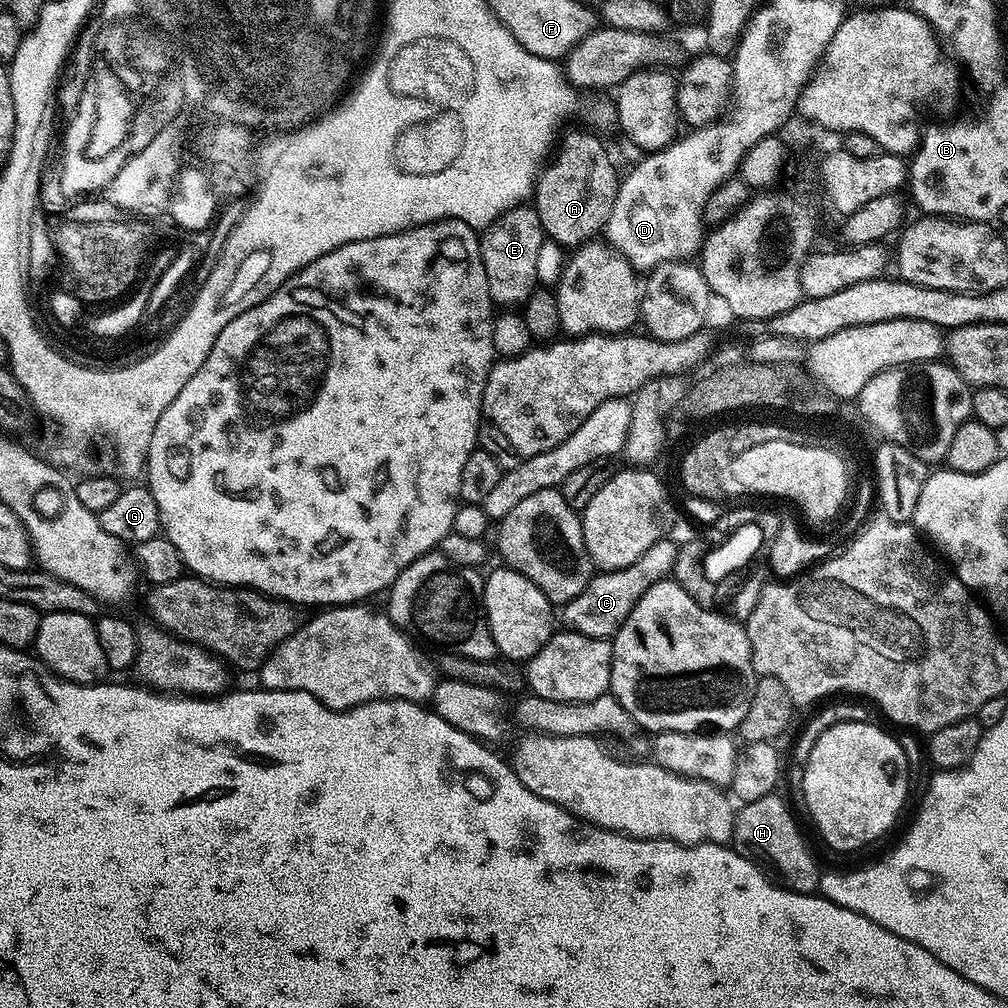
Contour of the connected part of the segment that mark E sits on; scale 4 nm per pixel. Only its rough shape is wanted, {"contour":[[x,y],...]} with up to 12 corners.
{"contour":[[535,207],[506,210],[480,236],[496,306],[536,291],[545,239]]}

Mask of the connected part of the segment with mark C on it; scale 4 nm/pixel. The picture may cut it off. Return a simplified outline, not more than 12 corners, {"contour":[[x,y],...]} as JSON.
{"contour":[[677,541],[597,571],[563,605],[567,631],[615,637],[638,598],[673,575]]}

